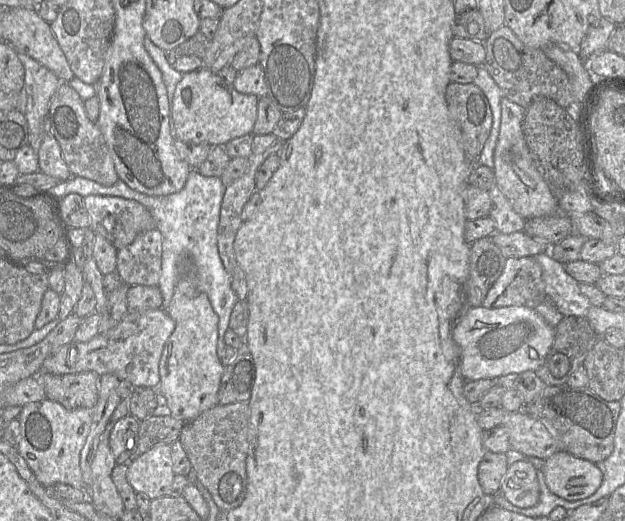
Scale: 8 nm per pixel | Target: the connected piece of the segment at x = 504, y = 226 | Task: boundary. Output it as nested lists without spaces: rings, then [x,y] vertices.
[[[496,184],[488,192],[492,202],[489,216],[495,222],[496,232],[511,234],[523,231],[526,220],[514,211]]]

